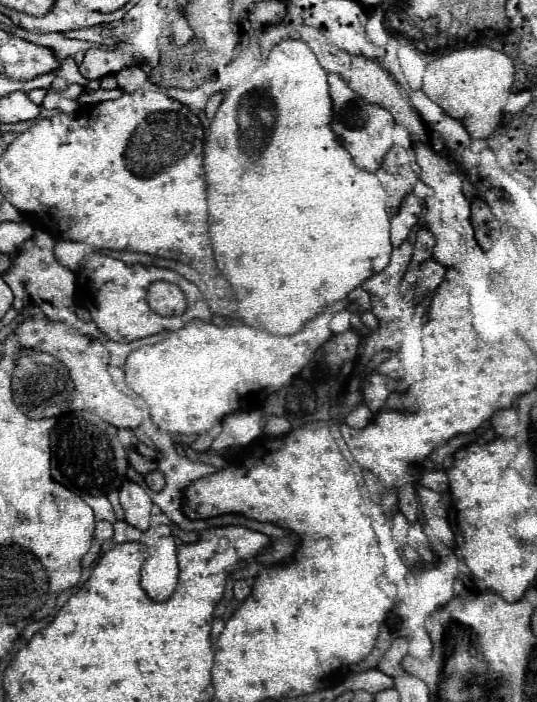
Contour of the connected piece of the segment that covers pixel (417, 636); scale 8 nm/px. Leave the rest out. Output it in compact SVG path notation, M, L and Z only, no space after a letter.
M424 627L416 629L410 635L410 655L418 657L418 659L428 659L430 649L432 649L432 645L430 645L430 637L428 637L426 629Z

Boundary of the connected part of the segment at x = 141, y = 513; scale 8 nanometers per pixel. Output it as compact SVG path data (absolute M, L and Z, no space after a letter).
M126 483L120 489L120 505L126 511L126 523L128 525L132 525L140 531L150 529L152 501L142 487L138 487L136 483Z

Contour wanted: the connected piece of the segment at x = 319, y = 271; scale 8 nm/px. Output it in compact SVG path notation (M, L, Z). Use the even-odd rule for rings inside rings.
M284 39L276 43L264 63L240 85L230 89L218 113L214 115L204 146L204 177L208 181L208 205L210 205L210 237L212 237L212 251L216 259L218 273L232 285L234 297L234 317L242 323L264 329L276 335L292 335L296 333L308 319L318 315L324 307L344 299L354 287L358 287L364 279L372 277L374 273L382 271L390 263L390 219L386 215L386 191L376 179L376 175L358 169L350 157L350 153L338 143L334 133L328 127L330 121L330 97L328 97L328 83L326 71L320 67L318 59L314 57L312 49L300 39Z

